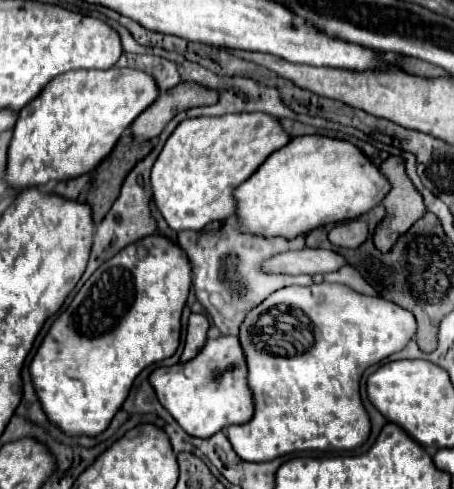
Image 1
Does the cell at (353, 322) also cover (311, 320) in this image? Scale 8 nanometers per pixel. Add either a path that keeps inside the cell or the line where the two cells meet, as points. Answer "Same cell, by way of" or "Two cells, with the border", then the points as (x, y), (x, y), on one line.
Same cell, by way of (334, 317)

